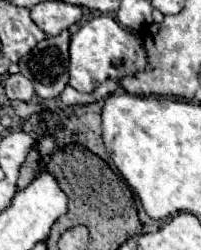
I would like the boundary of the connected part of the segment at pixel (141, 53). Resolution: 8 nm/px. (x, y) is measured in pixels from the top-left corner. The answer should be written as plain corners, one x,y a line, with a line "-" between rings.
97,16
71,34
69,44
69,84
79,92
93,92
107,78
119,80
127,74
137,74
145,68
145,48
139,34
123,30
113,18

